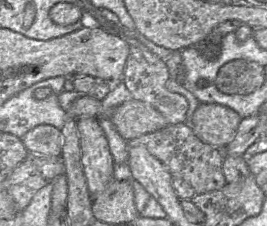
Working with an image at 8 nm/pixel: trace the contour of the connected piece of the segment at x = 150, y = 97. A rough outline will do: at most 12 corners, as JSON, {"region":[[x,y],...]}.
{"region":[[118,26],[128,43],[122,81],[168,125],[186,123],[188,102],[166,89],[165,61]]}

